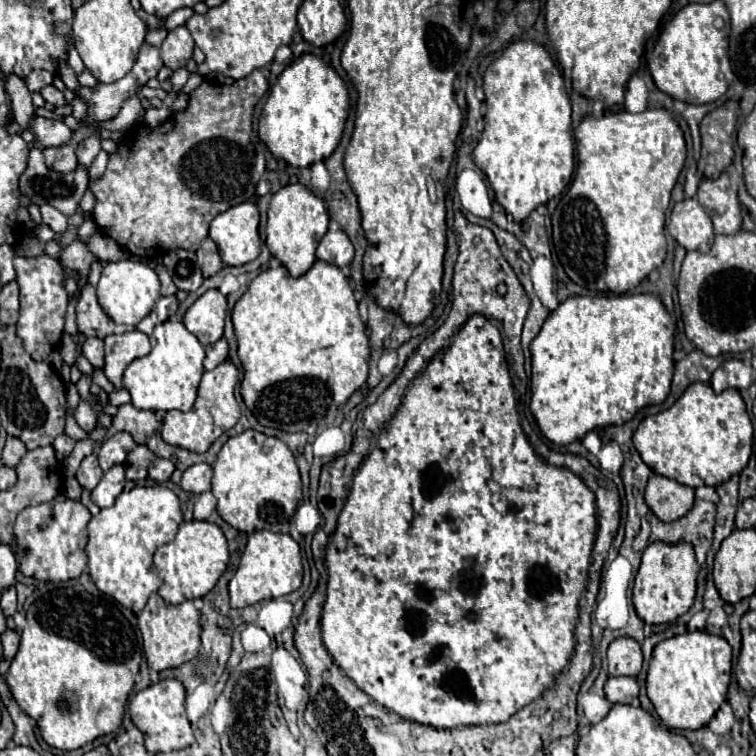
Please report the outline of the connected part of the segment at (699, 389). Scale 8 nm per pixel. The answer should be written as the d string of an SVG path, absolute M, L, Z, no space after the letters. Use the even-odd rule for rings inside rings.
M691 383L691 387L687 387L687 391L675 401L673 407L641 421L641 425L633 433L633 443L651 471L693 489L701 485L717 487L719 483L731 479L747 467L747 461L753 453L753 425L739 391L715 393L709 383Z

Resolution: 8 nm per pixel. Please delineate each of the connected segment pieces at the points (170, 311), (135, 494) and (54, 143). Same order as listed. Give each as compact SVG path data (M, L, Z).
M161 297L157 301L157 305L155 305L155 311L159 315L159 321L167 321L171 315L175 315L177 307L179 307L179 303L177 303L175 297Z
M133 487L115 499L115 505L101 509L89 521L89 541L85 547L89 575L97 589L133 613L139 613L149 595L161 585L157 569L153 567L153 553L159 545L169 543L179 523L183 521L177 495L167 487Z
M35 117L29 121L29 127L35 131L41 147L61 147L71 141L73 131L59 119Z

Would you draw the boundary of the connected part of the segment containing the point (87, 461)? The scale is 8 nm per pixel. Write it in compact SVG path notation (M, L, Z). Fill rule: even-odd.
M91 453L89 457L85 457L77 469L77 481L81 487L85 489L95 489L95 485L99 483L99 479L103 477L103 471L97 463L97 455Z

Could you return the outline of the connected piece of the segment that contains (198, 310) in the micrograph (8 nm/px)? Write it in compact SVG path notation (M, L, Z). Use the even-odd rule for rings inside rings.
M209 289L187 309L183 325L199 339L201 345L211 345L223 337L225 315L225 297L217 289Z

